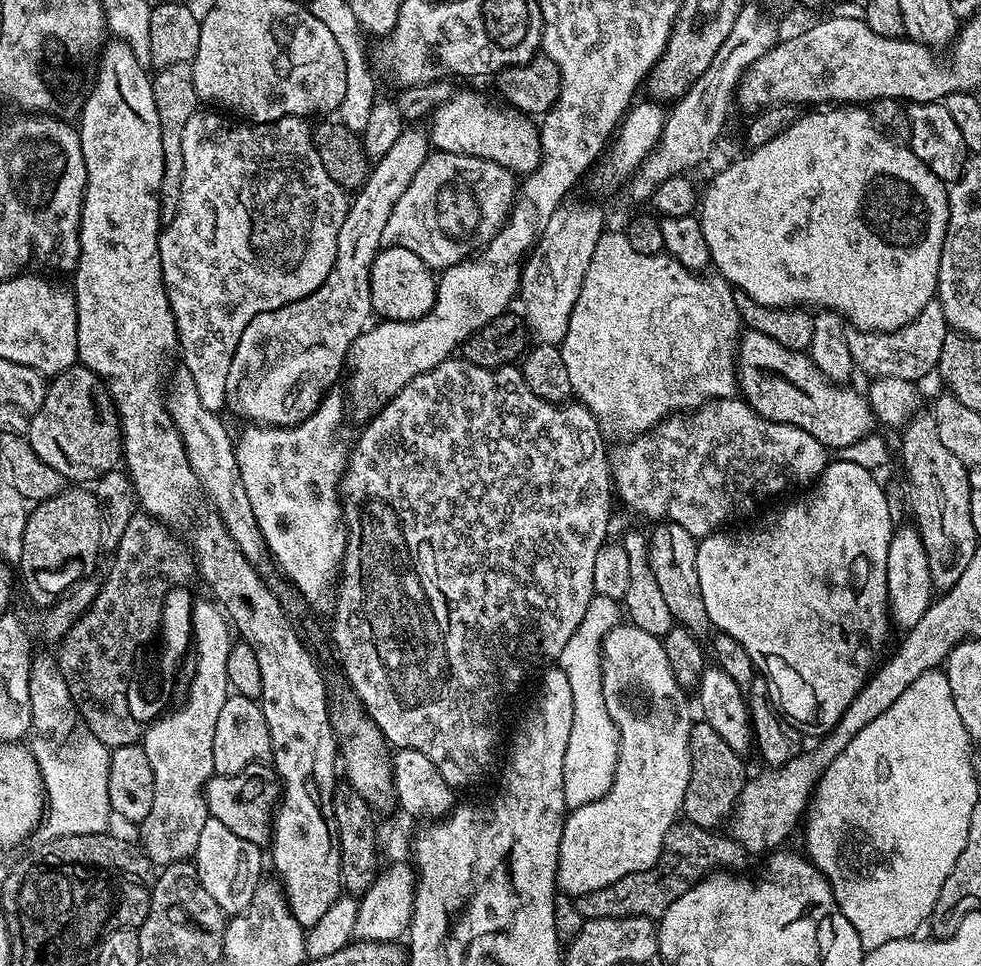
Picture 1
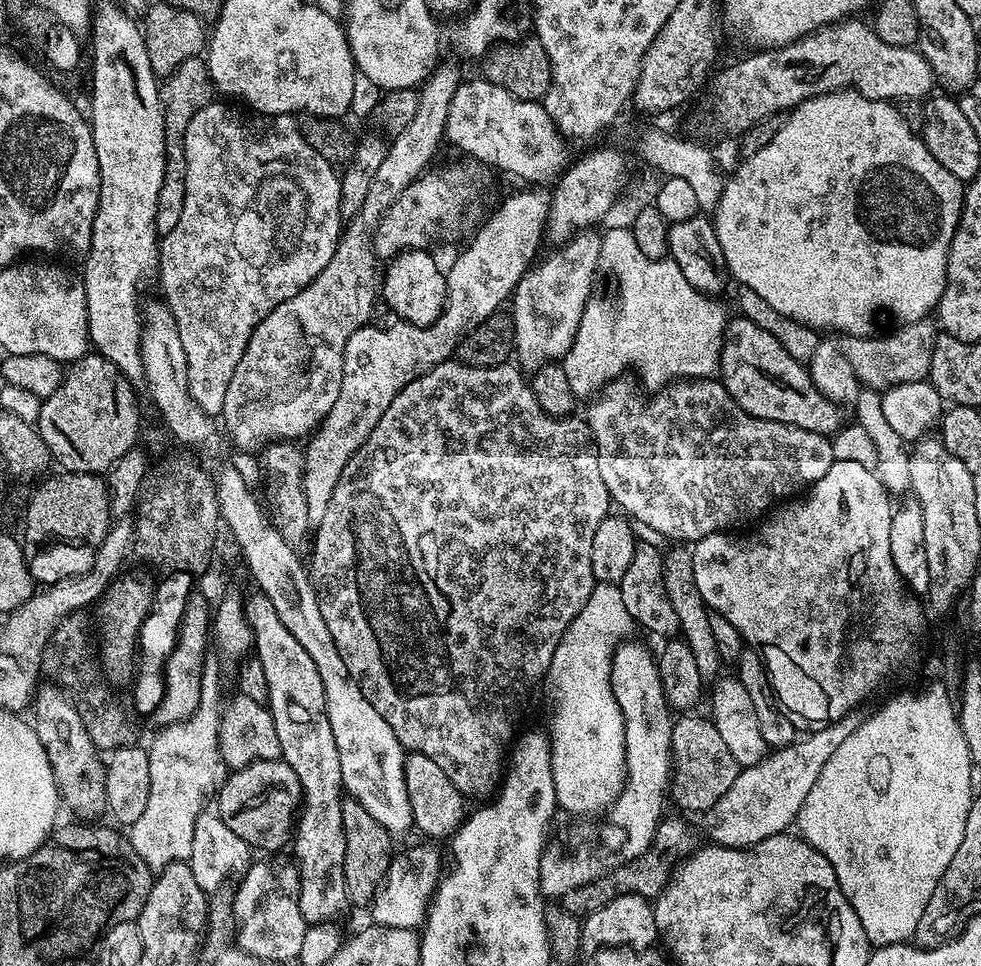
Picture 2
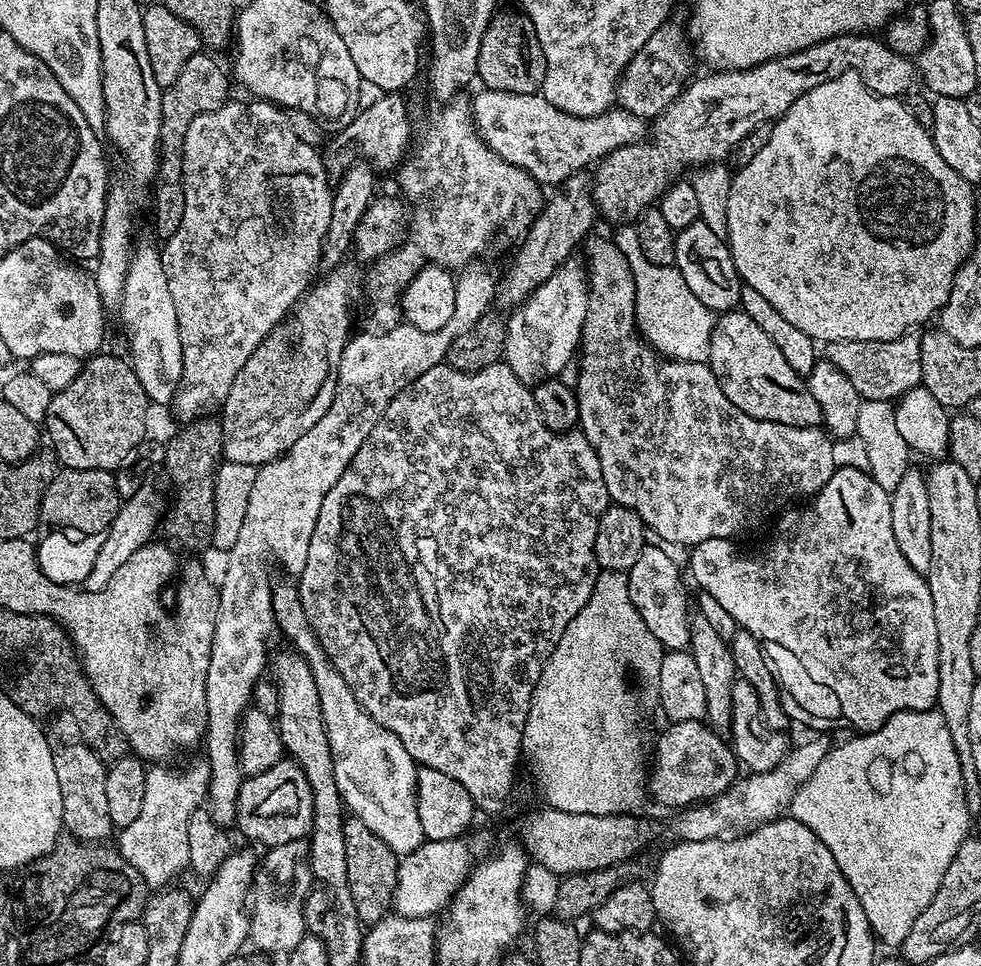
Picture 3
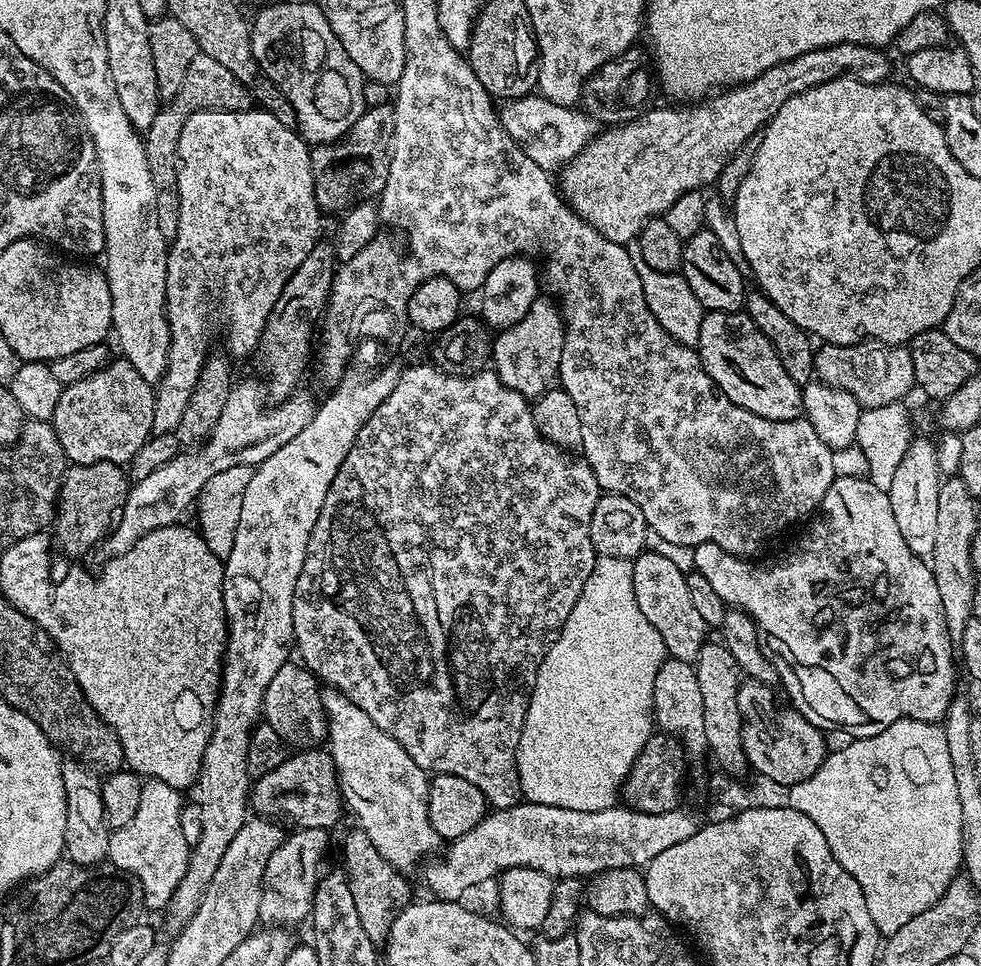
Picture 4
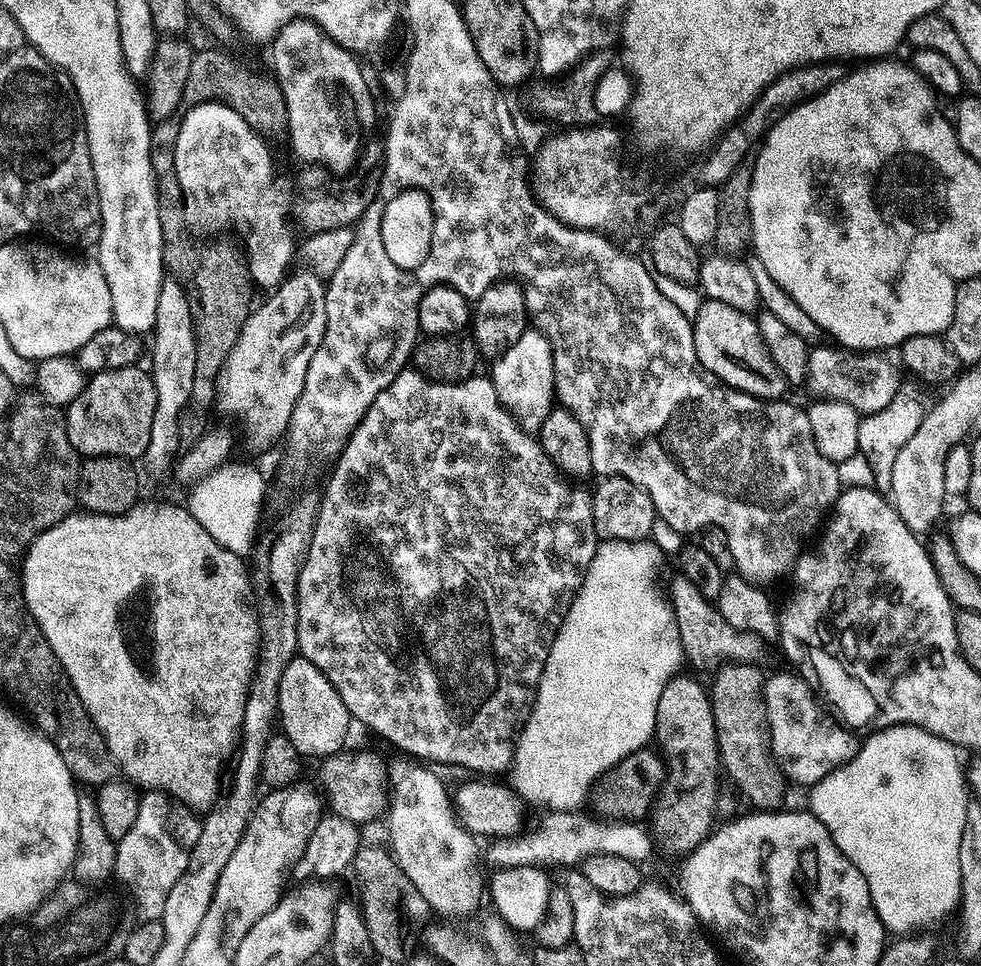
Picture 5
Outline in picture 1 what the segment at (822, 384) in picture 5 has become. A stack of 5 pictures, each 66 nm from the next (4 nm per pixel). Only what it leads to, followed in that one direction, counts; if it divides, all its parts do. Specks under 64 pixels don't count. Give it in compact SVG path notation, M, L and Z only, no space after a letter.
M938 302L927 304L920 313L906 326L902 326L893 332L864 332L860 328L845 327L846 350L850 350L850 358L857 369L860 368L868 375L868 378L902 378L913 382L920 382L923 376L928 376L937 371L942 352L942 342L946 342L950 329L942 306Z

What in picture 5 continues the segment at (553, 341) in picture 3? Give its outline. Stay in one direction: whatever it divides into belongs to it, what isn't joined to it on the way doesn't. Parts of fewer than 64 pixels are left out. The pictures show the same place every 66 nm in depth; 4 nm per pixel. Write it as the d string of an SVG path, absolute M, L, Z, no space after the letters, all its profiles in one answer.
M539 330L523 332L491 361L490 379L502 406L527 432L539 433L546 414L554 407L554 358L550 342Z

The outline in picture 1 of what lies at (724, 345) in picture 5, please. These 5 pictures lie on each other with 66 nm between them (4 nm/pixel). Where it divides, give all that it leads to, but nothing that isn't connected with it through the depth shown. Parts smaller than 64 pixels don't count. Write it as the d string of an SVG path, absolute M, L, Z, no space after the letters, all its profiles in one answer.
M753 328L741 331L736 345L736 383L744 403L762 418L798 426L829 450L850 446L873 431L872 408L861 393L827 380L807 352L790 350Z

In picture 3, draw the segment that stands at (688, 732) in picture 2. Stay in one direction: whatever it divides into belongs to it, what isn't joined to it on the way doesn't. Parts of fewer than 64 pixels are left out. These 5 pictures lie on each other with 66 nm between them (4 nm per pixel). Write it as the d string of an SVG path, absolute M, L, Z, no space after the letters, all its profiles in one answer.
M677 720L656 740L656 757L652 773L647 773L646 788L660 804L679 810L705 803L724 793L733 785L740 772L735 752L717 731L701 720Z

